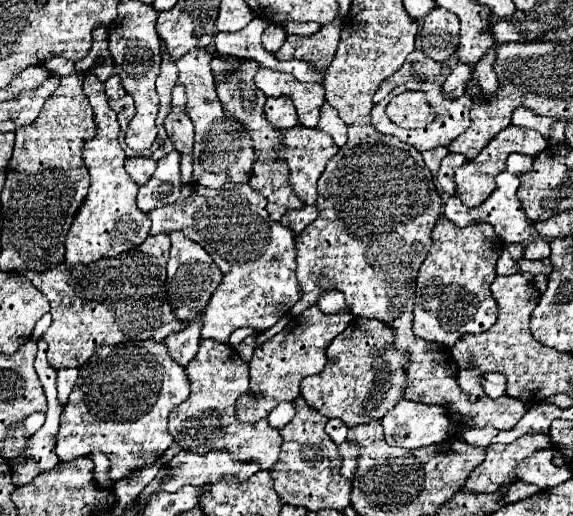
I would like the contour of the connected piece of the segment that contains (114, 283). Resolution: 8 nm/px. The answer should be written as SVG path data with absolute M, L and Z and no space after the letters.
M160 233L160 235L150 235L142 245L138 245L138 247L134 247L134 249L130 249L130 251L126 251L126 253L122 253L122 255L118 255L118 257L110 257L110 259L100 259L100 261L96 261L96 263L90 263L90 265L76 265L76 267L68 267L68 265L60 265L60 267L52 267L50 271L46 271L46 273L36 273L36 271L24 271L22 275L26 275L46 297L48 297L48 301L50 301L50 313L52 313L52 325L48 327L48 331L42 335L42 339L48 343L48 363L50 363L50 367L52 369L66 369L66 367L80 367L80 365L84 365L90 357L92 357L92 353L94 353L94 349L96 349L96 345L116 345L116 343L122 343L122 341L140 341L140 339L154 339L154 341L164 341L170 333L174 333L174 331L180 331L182 327L184 327L184 323L182 321L178 321L176 317L174 317L174 313L172 313L172 307L168 305L168 301L166 301L166 289L164 289L164 283L166 283L166 261L168 261L168 251L170 251L170 237L166 235L166 233Z

